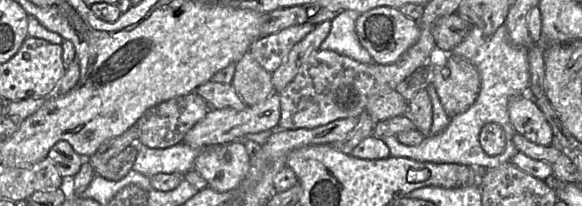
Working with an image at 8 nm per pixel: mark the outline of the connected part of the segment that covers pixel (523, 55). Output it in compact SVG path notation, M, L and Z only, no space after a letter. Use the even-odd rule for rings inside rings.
M505 24L491 36L484 35L479 27L472 25L465 39L449 54L465 58L477 69L480 75L481 88L474 104L465 112L451 118L449 125L441 133L434 136L426 136L419 145L404 145L398 141L396 135L382 136L380 139L387 145L392 157L484 169L495 168L504 163L509 163L518 152L513 143L513 136L516 131L509 118L509 101L516 96L532 97L527 49L514 45L510 41ZM488 123L500 125L505 133L505 149L497 156L488 156L480 144L481 129Z

